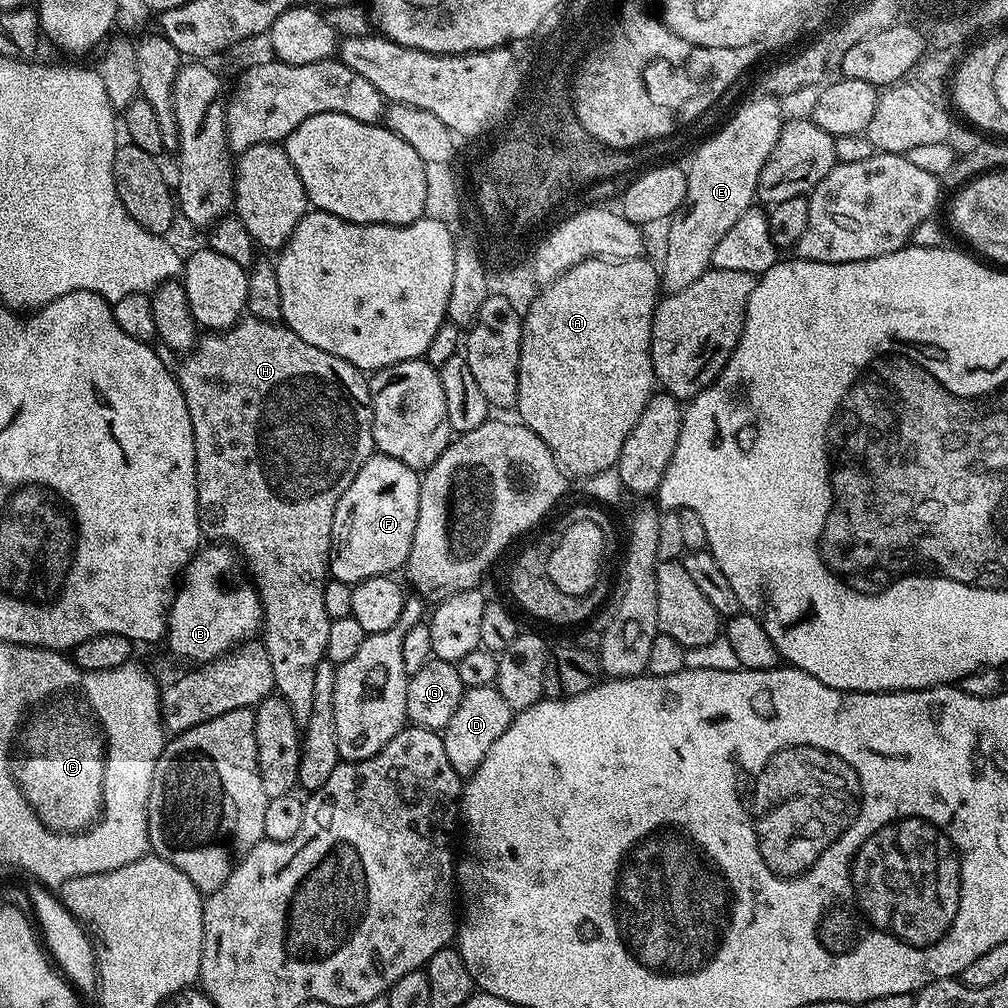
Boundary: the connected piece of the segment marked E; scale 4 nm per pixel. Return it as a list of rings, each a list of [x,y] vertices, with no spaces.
[[[758,96],[758,99],[744,105],[728,124],[726,122],[701,143],[703,145],[692,158],[692,165],[687,165],[688,185],[684,206],[671,221],[673,224],[668,232],[668,249],[664,252],[662,288],[665,293],[686,290],[690,282],[698,282],[698,278],[702,278],[702,274],[712,267],[714,246],[718,246],[726,230],[730,230],[730,226],[734,226],[734,222],[738,222],[738,218],[742,218],[742,214],[753,207],[758,196],[758,178],[762,174],[762,166],[766,166],[766,159],[773,153],[784,125],[780,104],[781,101],[775,97]]]

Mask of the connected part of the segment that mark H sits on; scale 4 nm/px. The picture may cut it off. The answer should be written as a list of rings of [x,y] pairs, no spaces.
[[[251,318],[241,319],[240,323],[223,332],[201,335],[197,339],[195,348],[181,360],[184,361],[180,364],[180,372],[178,368],[178,379],[182,394],[186,398],[186,406],[190,410],[194,430],[198,522],[201,537],[212,542],[227,544],[242,557],[243,567],[250,573],[256,591],[260,593],[260,605],[264,611],[262,643],[266,654],[270,654],[270,667],[274,670],[276,683],[275,691],[286,702],[286,706],[290,706],[290,714],[294,714],[297,725],[307,725],[310,714],[314,710],[314,674],[318,674],[318,666],[325,663],[326,638],[332,621],[326,614],[326,602],[322,594],[330,579],[328,561],[332,559],[334,510],[338,510],[338,502],[342,494],[350,490],[350,482],[354,482],[354,474],[362,470],[362,466],[374,454],[376,447],[372,429],[372,393],[369,381],[365,373],[350,366],[350,362],[342,358],[334,358],[334,354],[326,354],[326,350],[318,350],[318,346],[310,346],[310,342],[302,342],[302,338],[298,338],[298,334],[291,332],[283,323],[271,324],[265,320]]]

